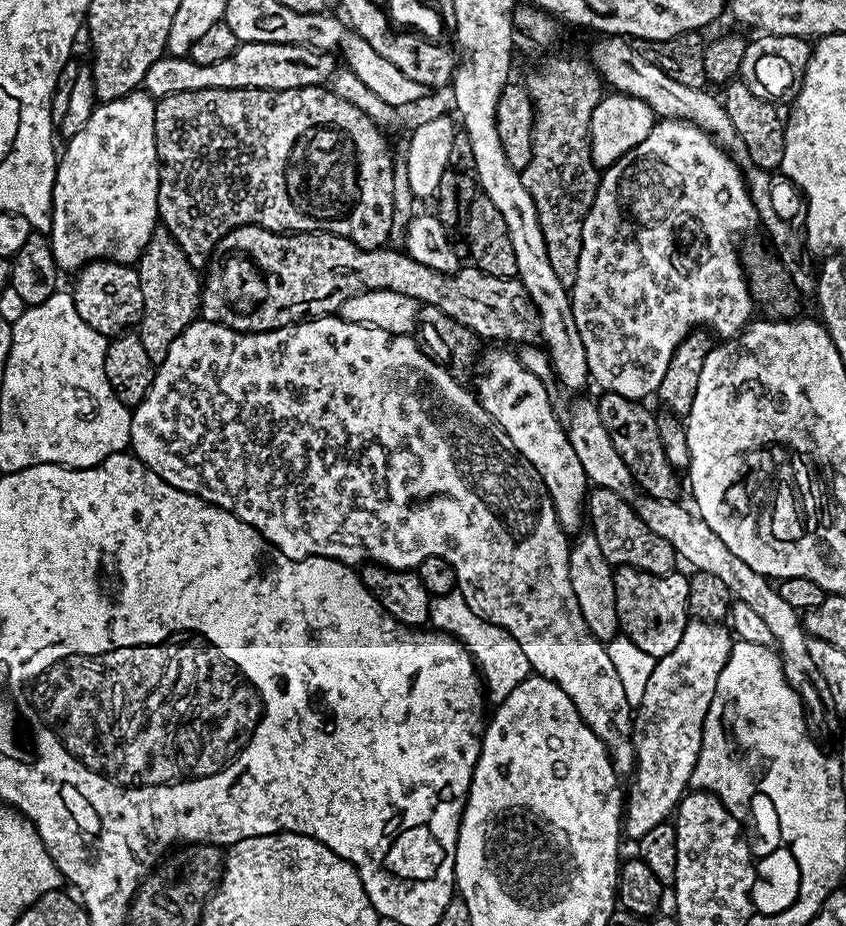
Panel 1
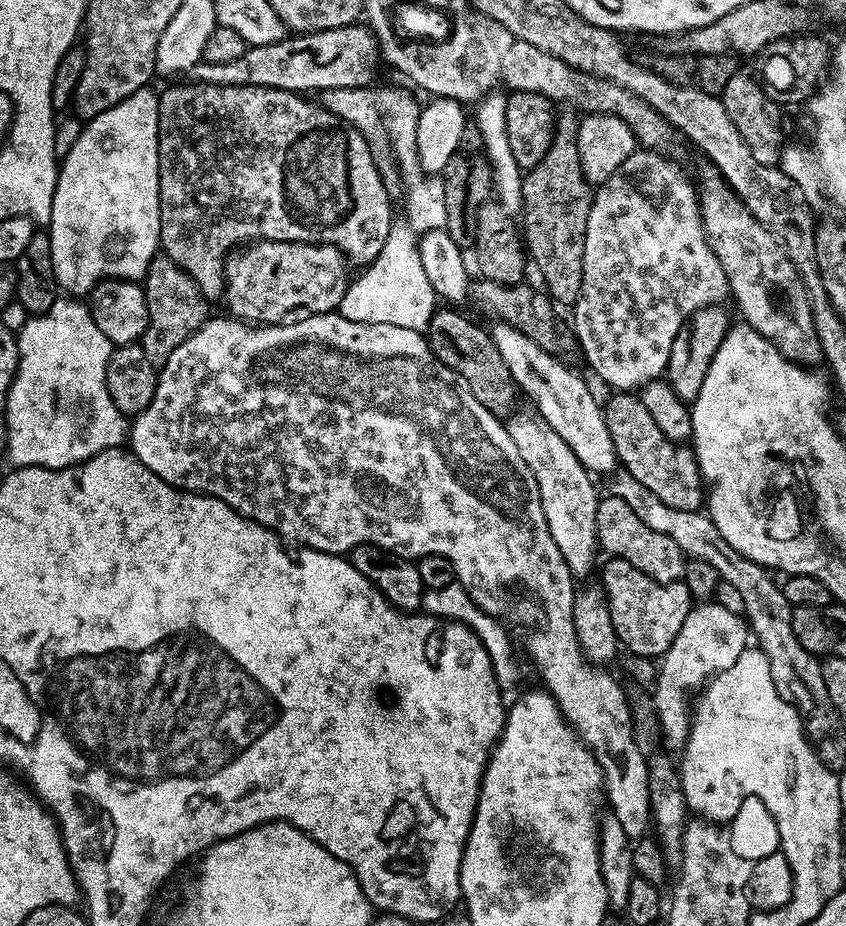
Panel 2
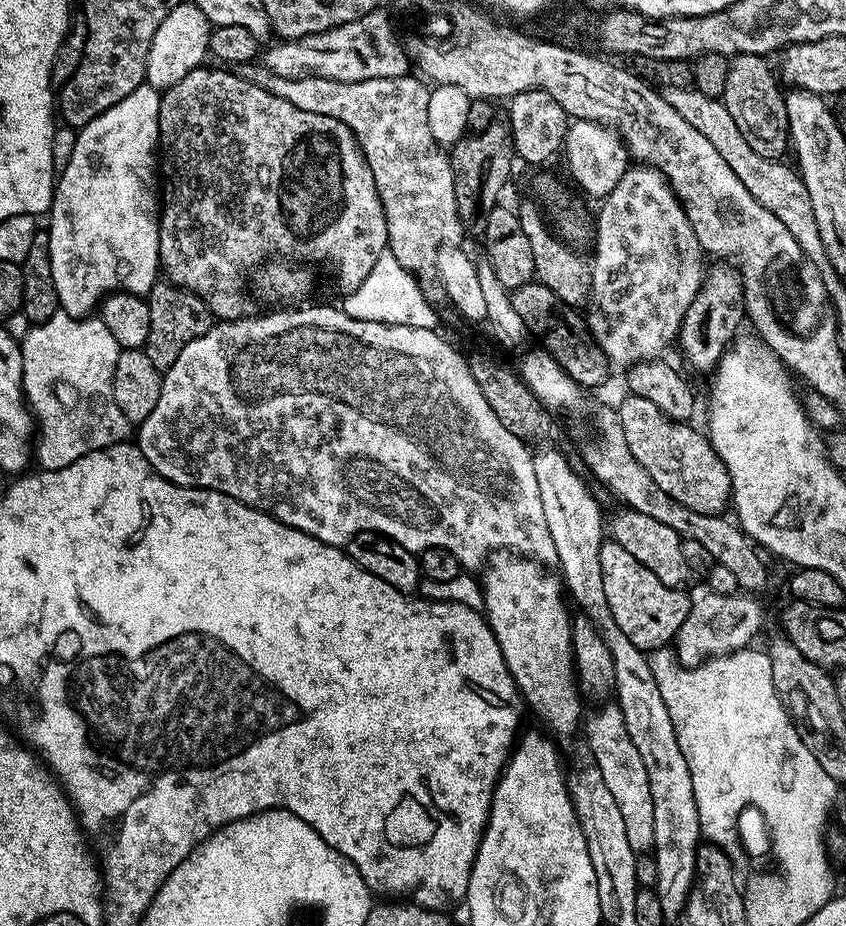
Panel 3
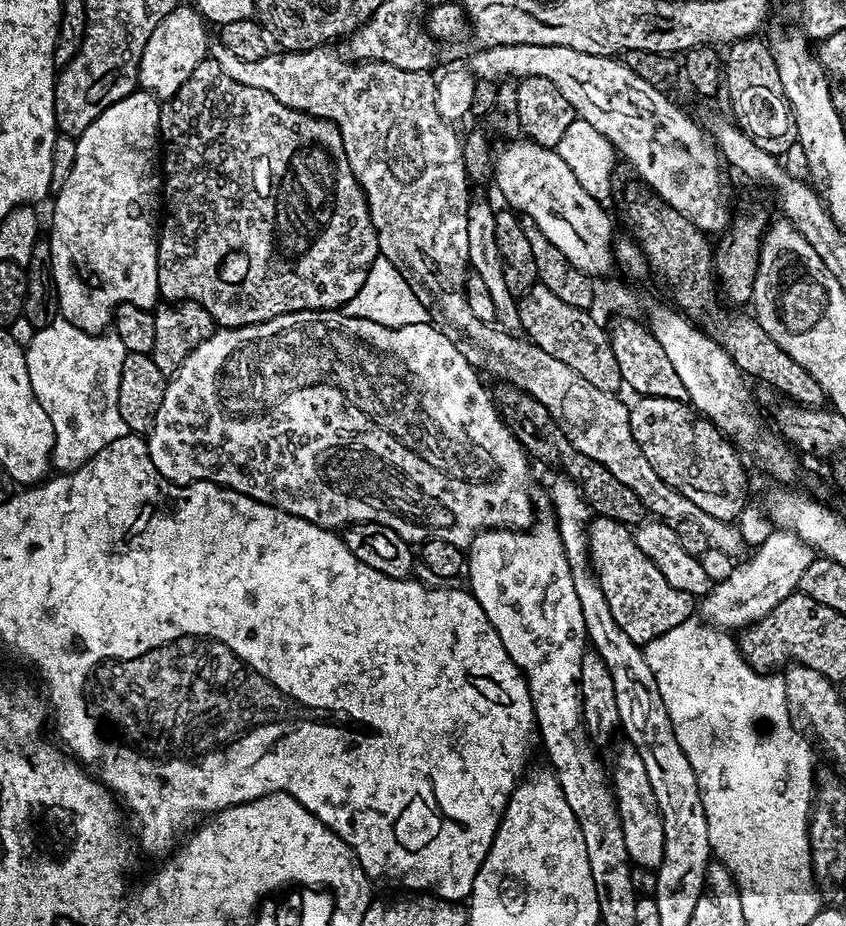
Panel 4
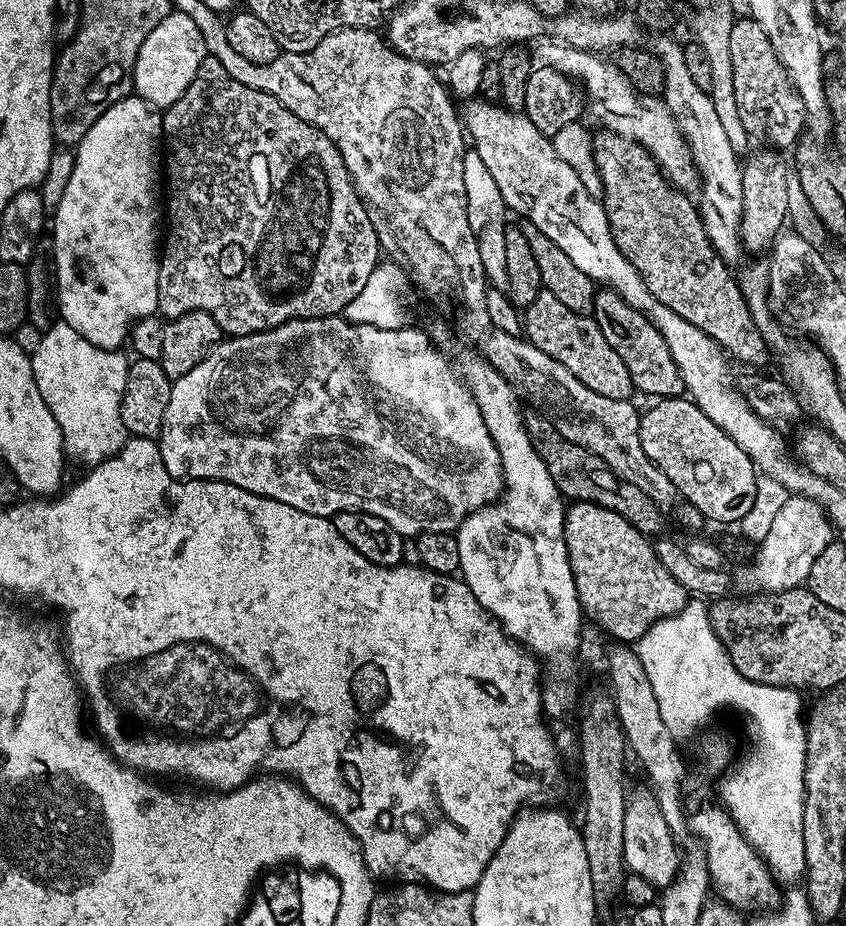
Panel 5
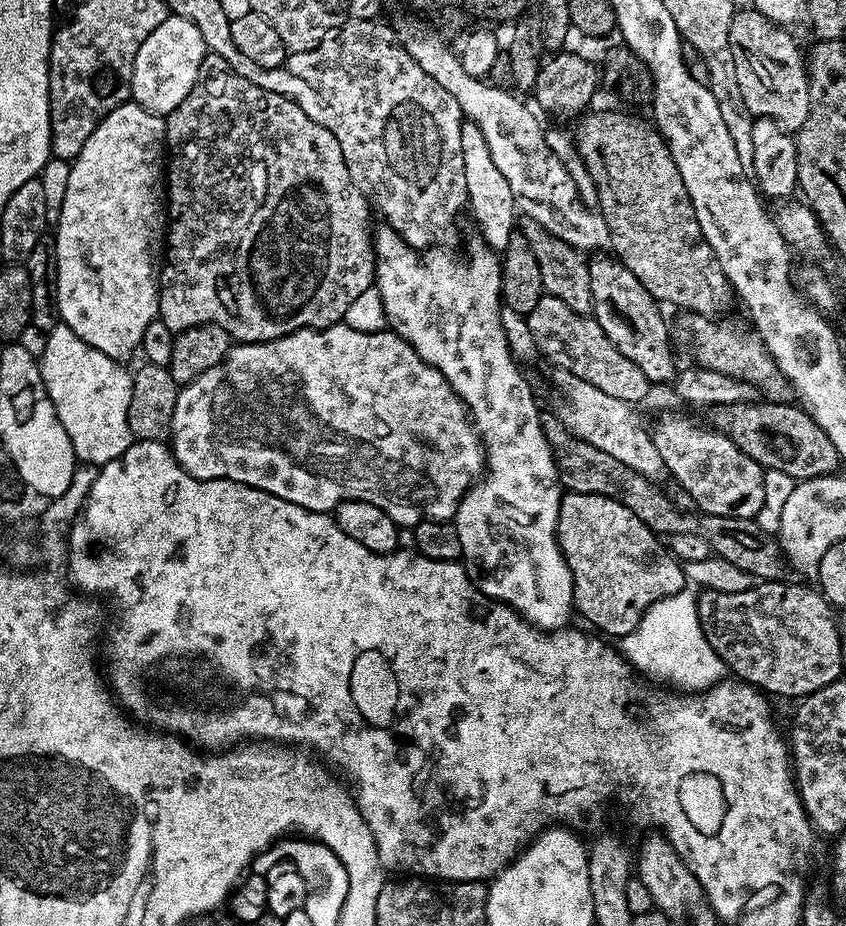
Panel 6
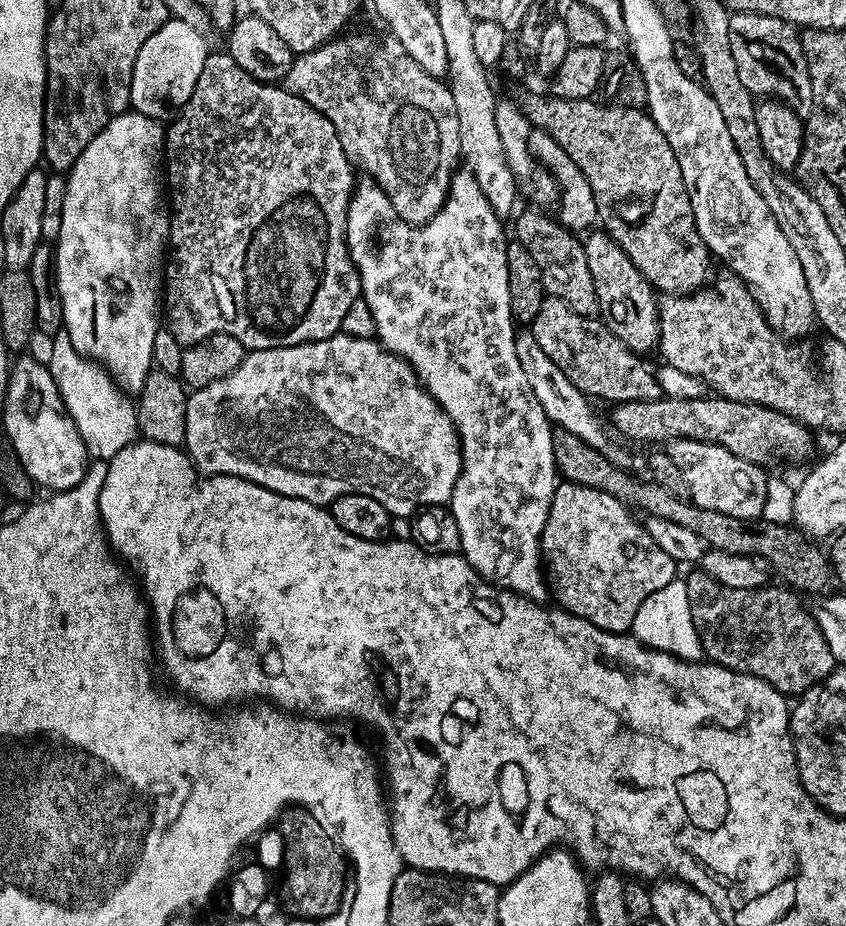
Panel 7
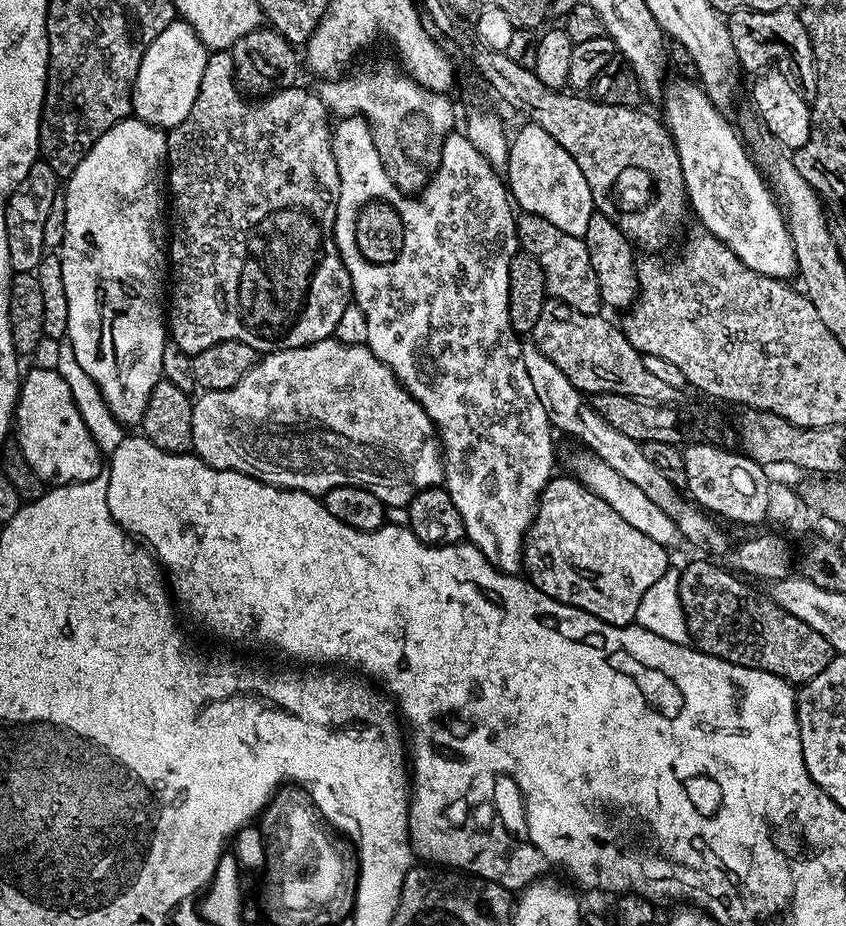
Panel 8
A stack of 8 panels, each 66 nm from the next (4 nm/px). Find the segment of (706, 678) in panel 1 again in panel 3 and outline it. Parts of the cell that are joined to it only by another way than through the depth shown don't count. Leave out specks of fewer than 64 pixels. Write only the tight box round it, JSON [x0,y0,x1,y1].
[674,591,764,662]

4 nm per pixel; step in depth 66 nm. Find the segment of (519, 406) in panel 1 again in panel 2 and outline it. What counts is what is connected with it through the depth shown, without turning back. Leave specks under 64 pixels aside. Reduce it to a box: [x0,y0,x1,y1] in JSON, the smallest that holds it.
[504,410,600,579]

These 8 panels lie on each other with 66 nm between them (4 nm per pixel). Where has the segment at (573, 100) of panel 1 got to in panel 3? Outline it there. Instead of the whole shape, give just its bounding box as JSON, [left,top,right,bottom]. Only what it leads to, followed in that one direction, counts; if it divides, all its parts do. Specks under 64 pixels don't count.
[518,198,592,309]

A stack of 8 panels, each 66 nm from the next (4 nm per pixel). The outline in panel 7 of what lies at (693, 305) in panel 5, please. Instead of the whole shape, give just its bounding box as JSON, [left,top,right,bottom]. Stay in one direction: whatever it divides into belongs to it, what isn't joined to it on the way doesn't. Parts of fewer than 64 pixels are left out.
[518,92,714,294]

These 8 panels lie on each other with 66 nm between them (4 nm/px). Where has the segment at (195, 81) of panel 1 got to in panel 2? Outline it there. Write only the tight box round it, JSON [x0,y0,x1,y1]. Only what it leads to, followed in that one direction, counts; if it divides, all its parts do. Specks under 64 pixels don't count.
[190,23,382,94]

